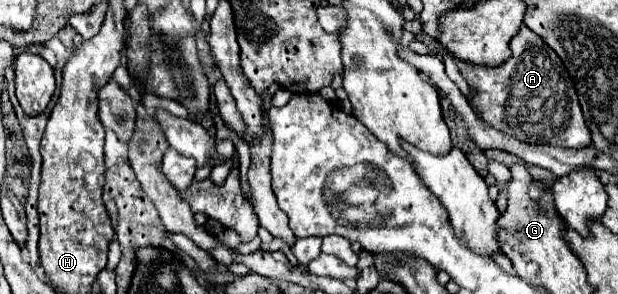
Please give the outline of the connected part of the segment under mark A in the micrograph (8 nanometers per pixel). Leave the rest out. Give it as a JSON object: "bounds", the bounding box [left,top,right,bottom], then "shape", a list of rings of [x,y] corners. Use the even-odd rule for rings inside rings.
{"bounds":[455,26,591,148],"shape":[[[521,26],[519,34],[511,40],[511,50],[513,56],[497,68],[483,68],[455,60],[461,76],[471,88],[473,104],[483,120],[495,130],[527,144],[551,144],[561,148],[589,146],[591,136],[573,82],[555,50],[545,46],[545,42],[527,26]]]}

